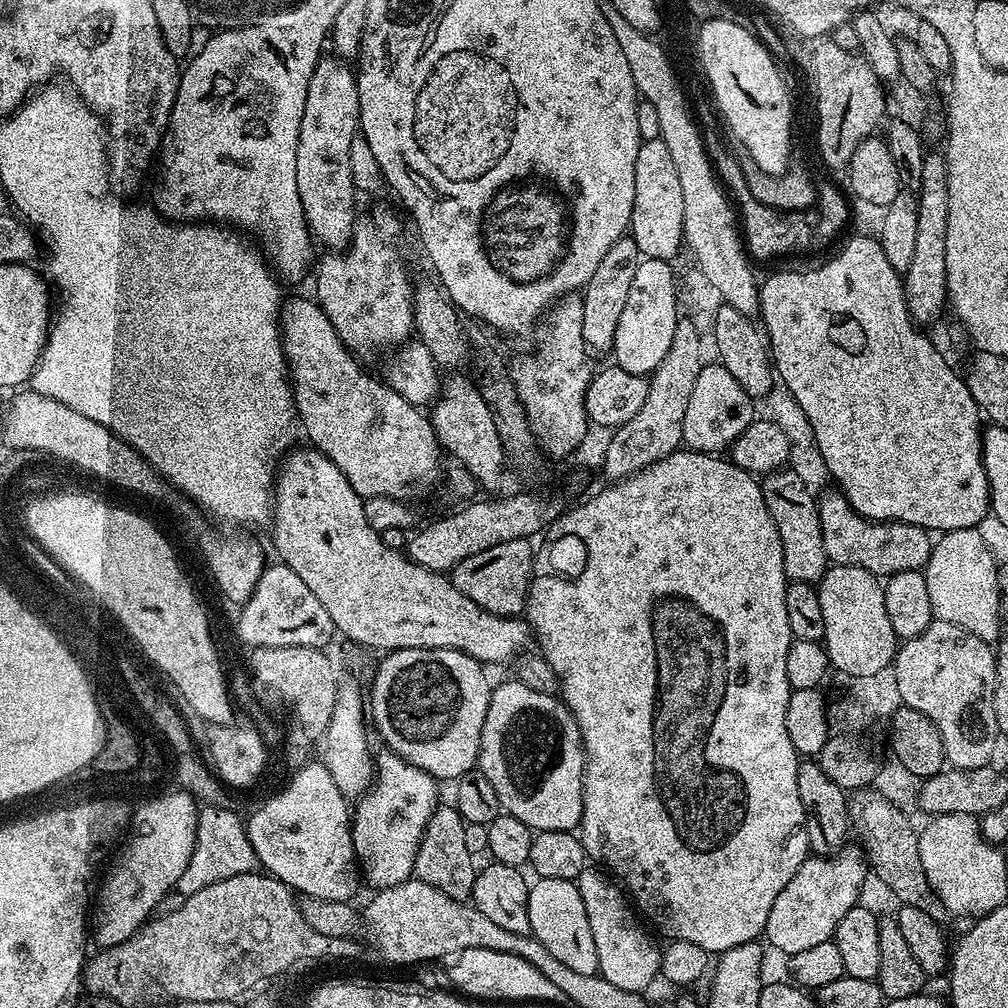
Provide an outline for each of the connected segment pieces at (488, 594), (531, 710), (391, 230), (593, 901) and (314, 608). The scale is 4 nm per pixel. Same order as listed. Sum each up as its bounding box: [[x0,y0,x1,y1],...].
[[450,540,534,617],[478,678,584,832],[314,208,414,357],[575,866,661,993],[236,562,336,649]]

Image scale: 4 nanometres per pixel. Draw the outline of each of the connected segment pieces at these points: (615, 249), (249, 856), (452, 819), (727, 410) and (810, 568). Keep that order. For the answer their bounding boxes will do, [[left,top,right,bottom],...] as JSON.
[[582,234,642,353],[175,806,258,897],[414,807,478,901],[682,362,754,454],[762,470,830,585]]

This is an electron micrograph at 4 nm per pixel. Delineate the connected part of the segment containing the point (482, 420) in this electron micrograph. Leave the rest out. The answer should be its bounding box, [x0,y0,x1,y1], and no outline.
[430,374,506,494]

